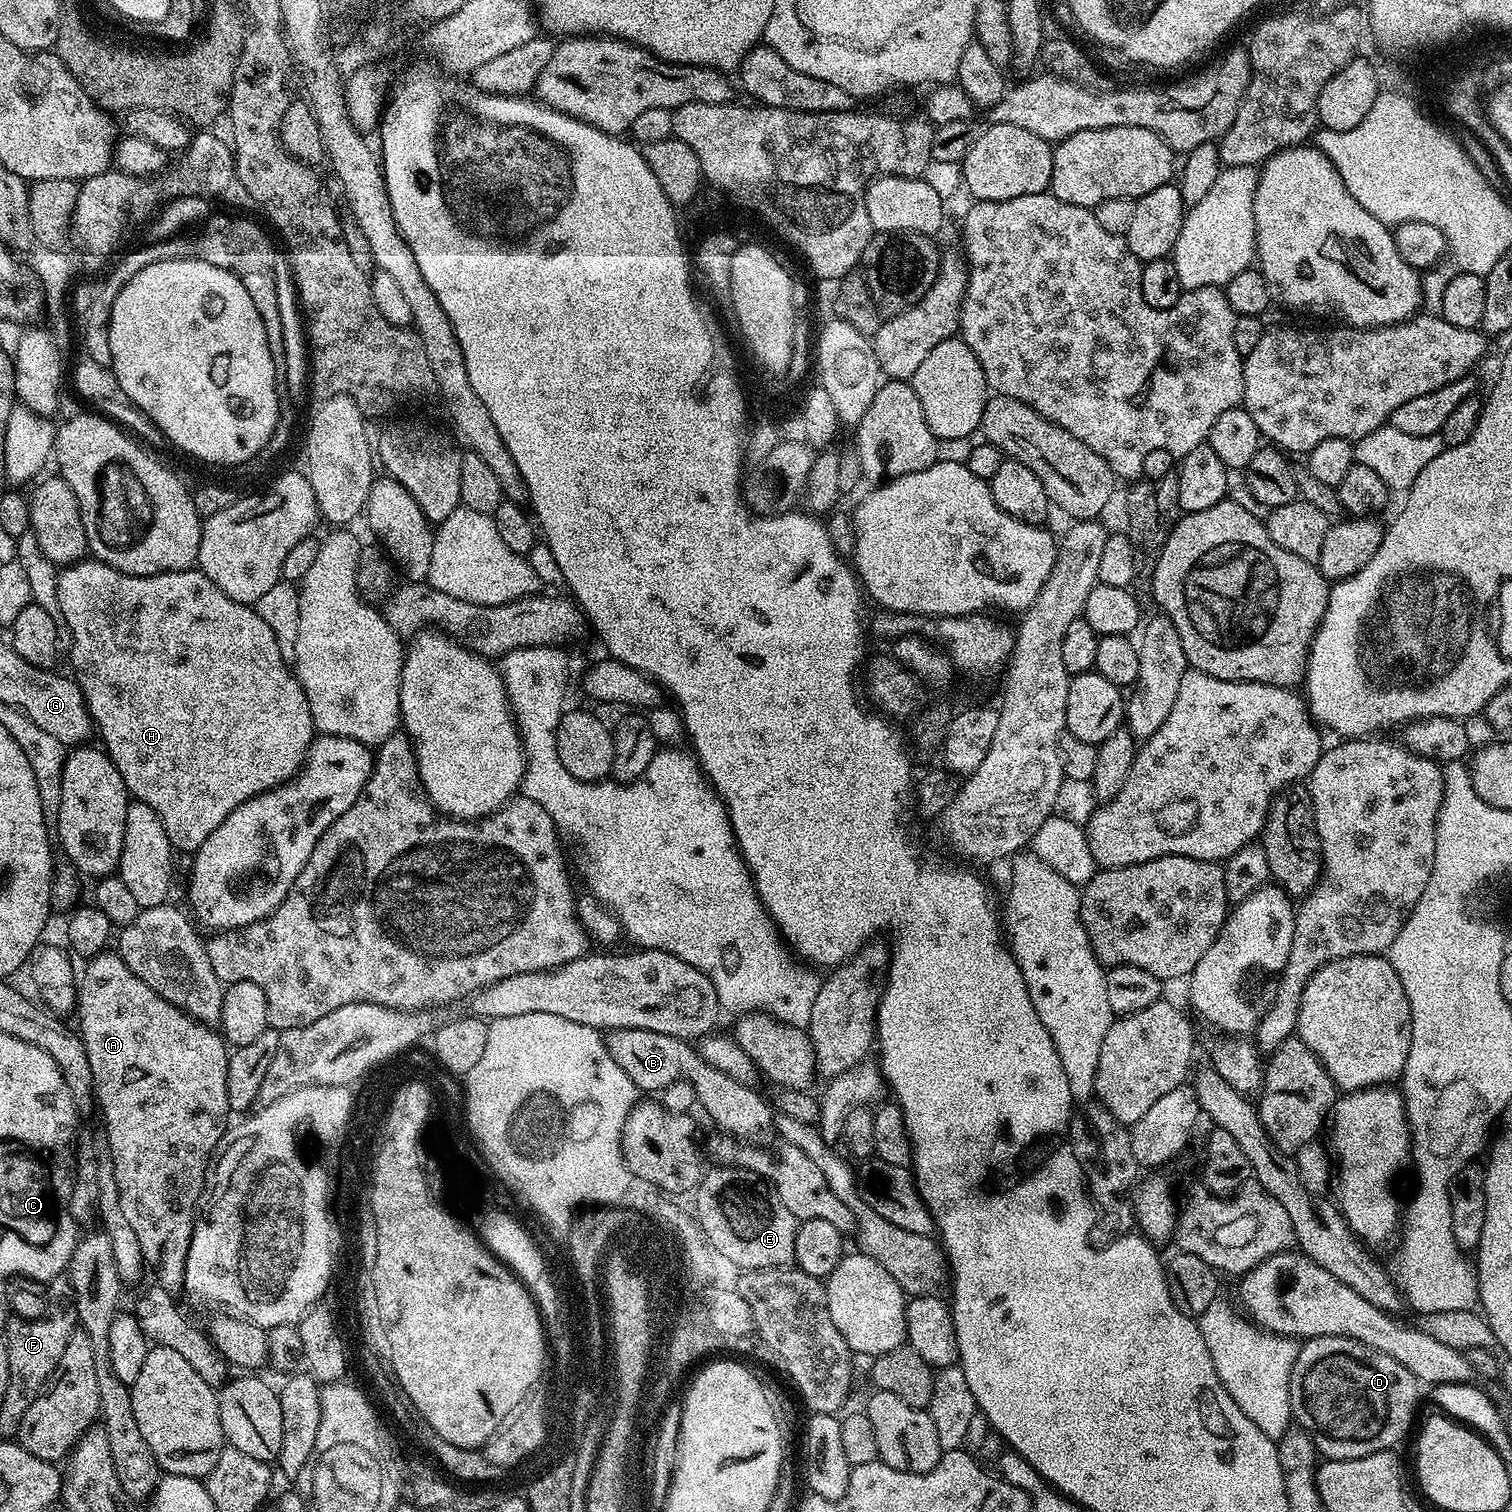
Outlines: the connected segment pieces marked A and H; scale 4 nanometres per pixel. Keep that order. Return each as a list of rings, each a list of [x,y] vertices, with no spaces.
[[[103,950],[96,956],[91,957],[85,963],[88,965],[84,968],[84,977],[82,975],[79,977],[78,1013],[80,1012],[80,1025],[78,1025],[78,1031],[80,1039],[86,1046],[86,1058],[90,1058],[94,1100],[98,1108],[100,1104],[100,1112],[104,1115],[102,1126],[108,1131],[122,1211],[126,1216],[126,1221],[130,1222],[135,1237],[138,1238],[143,1263],[156,1271],[155,1283],[160,1285],[166,1294],[176,1298],[179,1297],[179,1292],[185,1291],[184,1267],[192,1241],[192,1225],[198,1212],[198,1201],[206,1188],[206,1173],[209,1171],[210,1161],[225,1135],[224,1119],[230,1116],[228,1099],[226,1098],[226,1070],[228,1069],[230,1048],[223,1035],[215,1027],[201,1024],[193,1016],[186,1015],[180,1008],[175,1008],[173,1004],[166,1002],[166,998],[162,998],[153,988],[146,986],[146,982],[142,982],[142,978],[138,978],[138,974],[134,974],[130,970],[130,966],[126,966],[126,962],[121,958],[119,951],[110,951]]]
[[[81,558],[81,559],[79,559],[79,560],[77,560],[77,561],[76,561],[76,563],[74,563],[74,564],[69,564],[69,565],[67,565],[67,566],[64,566],[64,567],[61,567],[61,568],[60,568],[60,569],[59,569],[59,572],[60,572],[60,577],[58,577],[58,578],[57,578],[57,580],[56,580],[56,604],[57,604],[57,606],[58,606],[58,607],[60,607],[60,612],[61,612],[61,613],[60,613],[60,612],[59,612],[59,615],[60,615],[60,616],[61,616],[61,617],[62,617],[62,620],[63,620],[63,616],[62,616],[62,615],[64,615],[64,620],[65,620],[65,622],[66,622],[66,623],[68,623],[68,632],[69,632],[69,634],[70,634],[70,635],[72,635],[72,668],[73,668],[73,670],[72,670],[72,669],[71,669],[71,671],[72,671],[72,672],[73,672],[73,673],[74,673],[74,679],[75,679],[75,681],[76,681],[76,683],[77,683],[77,684],[79,684],[79,686],[80,686],[80,689],[81,689],[81,690],[82,690],[82,694],[83,694],[83,695],[84,695],[84,701],[85,701],[85,702],[86,702],[86,706],[87,706],[87,707],[88,707],[88,713],[90,713],[90,715],[91,715],[91,716],[92,716],[92,723],[93,723],[93,725],[94,725],[94,728],[95,728],[95,731],[96,731],[96,732],[97,732],[97,733],[98,733],[98,736],[101,736],[101,738],[102,738],[102,739],[104,739],[104,741],[102,741],[102,744],[103,744],[103,747],[104,747],[104,748],[105,748],[105,749],[106,749],[106,751],[107,751],[107,753],[108,753],[108,755],[109,755],[109,756],[111,756],[111,758],[112,758],[112,761],[113,761],[113,762],[114,762],[114,766],[115,766],[115,767],[116,767],[116,769],[118,769],[118,771],[120,771],[120,773],[121,773],[121,774],[122,774],[122,778],[123,778],[123,779],[124,779],[124,785],[125,785],[125,786],[127,786],[127,788],[128,788],[128,791],[129,791],[129,793],[131,793],[131,795],[132,795],[132,796],[133,796],[133,797],[135,797],[135,799],[136,799],[136,800],[137,800],[137,801],[139,801],[139,803],[141,803],[141,804],[145,804],[145,805],[146,805],[146,806],[150,806],[150,807],[151,807],[151,808],[152,808],[152,809],[153,809],[153,810],[154,810],[154,811],[156,811],[156,813],[157,813],[157,814],[158,814],[158,818],[159,818],[159,819],[160,819],[160,821],[161,821],[161,822],[162,822],[162,826],[163,826],[163,827],[164,827],[164,829],[165,829],[165,830],[166,830],[166,834],[167,834],[167,835],[168,835],[168,837],[169,837],[169,838],[170,838],[170,842],[171,842],[171,843],[172,843],[172,847],[173,847],[173,849],[176,849],[176,850],[179,850],[179,851],[180,851],[180,848],[181,848],[181,850],[182,850],[182,851],[184,851],[184,852],[188,852],[188,853],[187,853],[187,854],[192,854],[192,853],[195,853],[195,851],[196,851],[196,849],[198,849],[198,848],[200,848],[200,847],[201,847],[201,846],[202,846],[202,842],[206,842],[206,838],[210,838],[210,834],[214,834],[214,830],[218,830],[218,826],[222,826],[222,825],[223,825],[223,820],[224,820],[224,819],[226,819],[226,818],[228,818],[228,816],[229,816],[229,815],[230,815],[230,814],[231,814],[231,813],[232,813],[232,811],[234,811],[234,809],[235,809],[235,808],[236,808],[236,807],[239,807],[239,806],[241,806],[241,804],[242,804],[242,803],[245,803],[245,802],[247,802],[247,800],[248,800],[248,799],[252,799],[252,798],[254,798],[254,797],[255,797],[255,796],[260,796],[260,795],[261,795],[261,794],[262,794],[262,793],[264,793],[264,792],[268,792],[268,791],[270,791],[270,790],[272,790],[272,789],[275,789],[275,788],[277,788],[277,787],[279,787],[279,786],[280,786],[280,785],[284,785],[284,784],[285,784],[285,783],[287,783],[287,782],[288,782],[288,781],[289,781],[289,780],[291,780],[291,779],[292,779],[292,778],[293,778],[293,777],[294,777],[294,776],[296,776],[296,775],[297,775],[297,773],[298,773],[298,772],[299,772],[299,770],[300,770],[300,768],[301,768],[301,764],[302,764],[302,763],[303,763],[303,762],[304,762],[304,758],[305,758],[305,756],[306,756],[306,754],[307,754],[307,752],[308,752],[308,747],[310,747],[310,745],[312,745],[312,741],[313,741],[313,739],[314,739],[314,721],[313,721],[313,719],[312,719],[312,715],[311,715],[311,714],[310,714],[310,706],[309,706],[309,705],[308,705],[308,699],[307,699],[307,698],[306,698],[306,694],[305,694],[305,693],[304,693],[304,688],[303,688],[303,687],[302,687],[302,685],[300,685],[300,681],[299,681],[299,680],[297,680],[297,679],[296,679],[296,677],[295,677],[295,675],[293,675],[293,674],[294,674],[294,672],[293,672],[293,669],[292,669],[292,668],[291,668],[291,667],[289,667],[289,665],[288,665],[288,668],[287,668],[287,666],[286,666],[286,665],[284,665],[284,656],[285,656],[285,653],[284,653],[284,652],[283,652],[283,651],[282,651],[282,649],[281,649],[281,646],[280,646],[280,644],[279,644],[279,642],[278,642],[278,641],[277,641],[277,640],[276,640],[276,635],[274,635],[274,633],[273,633],[273,632],[272,632],[272,631],[271,631],[271,630],[270,630],[270,626],[266,626],[266,622],[262,622],[262,618],[261,618],[261,617],[260,617],[260,616],[259,616],[259,615],[258,615],[258,613],[256,613],[256,610],[255,610],[255,607],[252,607],[252,606],[249,606],[249,605],[246,605],[246,604],[239,604],[239,603],[238,603],[238,602],[234,602],[234,598],[230,598],[230,597],[229,597],[229,596],[228,596],[228,595],[227,595],[227,594],[226,594],[226,593],[225,593],[225,592],[223,592],[223,590],[221,590],[221,588],[220,588],[220,587],[219,587],[219,586],[218,586],[218,585],[216,585],[216,583],[215,583],[215,582],[214,582],[214,581],[213,581],[213,580],[211,580],[211,579],[210,579],[210,578],[206,578],[206,577],[205,577],[205,576],[204,576],[204,573],[203,573],[203,572],[201,572],[201,571],[199,571],[199,570],[177,570],[177,571],[174,571],[174,572],[155,572],[155,573],[154,573],[154,575],[153,575],[153,576],[131,576],[131,575],[130,575],[130,574],[126,574],[126,573],[125,573],[125,572],[119,572],[119,571],[118,571],[118,569],[116,569],[116,568],[111,568],[111,567],[110,567],[110,565],[108,565],[108,564],[104,564],[104,563],[103,563],[103,562],[102,562],[102,561],[100,561],[100,560],[97,560],[97,559],[95,559],[95,558]]]

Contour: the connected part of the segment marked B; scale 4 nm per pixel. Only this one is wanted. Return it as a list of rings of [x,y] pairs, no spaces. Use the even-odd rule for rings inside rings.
[[[613,1028],[603,1037],[603,1042],[608,1048],[608,1052],[614,1058],[614,1062],[618,1062],[618,1066],[622,1066],[622,1070],[626,1070],[626,1074],[636,1084],[637,1089],[644,1094],[659,1094],[664,1091],[666,1086],[670,1086],[680,1079],[691,1082],[696,1091],[696,1098],[699,1107],[704,1107],[704,1112],[717,1124],[723,1133],[729,1134],[740,1142],[752,1142],[755,1136],[763,1134],[767,1128],[771,1129],[774,1124],[774,1112],[768,1109],[768,1104],[759,1096],[753,1087],[738,1082],[734,1078],[730,1078],[728,1074],[722,1070],[718,1070],[714,1066],[710,1066],[710,1062],[706,1062],[704,1057],[691,1043],[685,1040],[679,1040],[676,1036],[667,1036],[661,1032],[654,1030],[642,1030],[641,1028]]]

